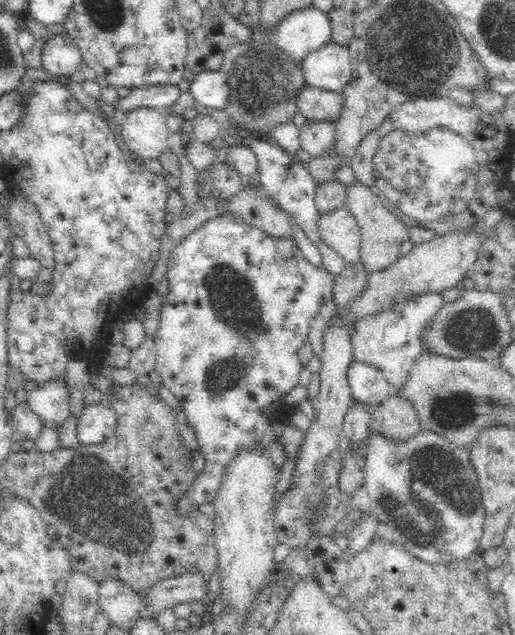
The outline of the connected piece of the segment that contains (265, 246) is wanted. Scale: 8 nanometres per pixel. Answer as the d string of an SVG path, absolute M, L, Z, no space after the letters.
M226 213L210 217L202 225L198 225L196 229L186 233L169 253L169 257L166 259L166 266L167 270L164 273L164 277L168 279L168 295L166 295L162 309L160 328L153 335L157 352L154 370L160 374L159 383L168 388L170 393L178 399L188 427L196 435L196 443L198 443L198 449L202 453L205 463L204 469L200 473L192 473L190 485L178 497L174 497L170 503L172 512L176 512L182 518L188 518L192 512L196 512L200 505L207 502L212 503L218 497L222 481L228 475L227 467L240 455L259 455L264 460L270 460L272 445L278 445L282 449L282 453L284 453L285 460L288 459L294 469L292 479L295 480L295 471L301 460L301 451L304 445L306 445L306 435L308 434L306 431L302 431L300 427L294 425L294 411L299 410L300 406L294 404L292 409L288 409L288 405L285 405L282 399L292 389L299 386L300 371L303 368L307 368L310 362L310 355L312 355L313 350L308 338L309 326L311 321L320 314L322 306L331 301L333 275L328 273L322 266L316 267L309 260L306 260L300 248L294 242L294 238L280 239L270 237L262 229L246 223L242 216Z

